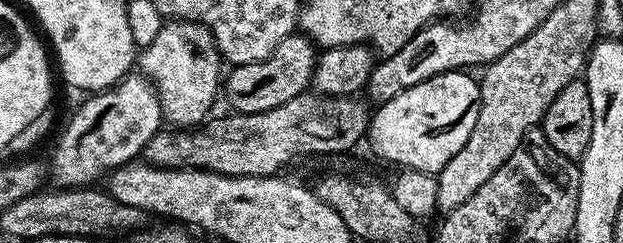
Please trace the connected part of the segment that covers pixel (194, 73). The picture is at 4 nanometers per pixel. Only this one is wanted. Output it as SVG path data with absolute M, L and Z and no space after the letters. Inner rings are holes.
M184 20L166 21L159 30L159 36L151 44L147 44L136 55L135 66L144 77L152 82L157 90L161 112L166 123L174 122L177 128L197 128L210 117L209 109L213 106L213 97L219 94L223 82L223 59L217 51L213 33L202 22L186 22Z

